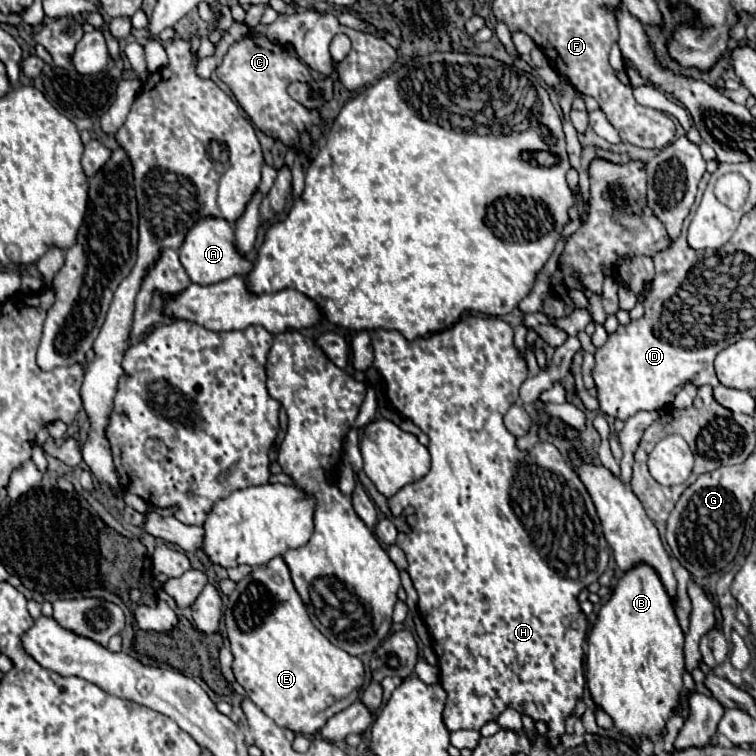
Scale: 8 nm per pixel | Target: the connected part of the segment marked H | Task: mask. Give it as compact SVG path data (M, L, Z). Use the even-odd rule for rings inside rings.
M466 315L462 317L456 325L452 325L446 331L434 333L430 337L422 337L416 341L406 341L398 331L372 331L372 347L374 347L374 369L384 381L386 397L390 405L406 419L410 419L416 427L420 427L428 437L430 437L430 457L432 457L432 467L430 473L400 489L394 497L390 497L390 509L392 515L402 515L406 507L414 507L414 519L410 517L412 533L398 535L396 545L406 553L408 559L408 573L412 577L412 583L418 591L418 611L428 627L428 633L432 637L432 649L438 657L438 667L440 667L440 685L448 693L446 709L444 709L444 723L448 731L458 731L458 729L480 729L484 723L498 719L502 709L506 705L512 705L520 713L530 715L534 721L544 721L550 725L550 731L546 737L550 737L550 743L556 745L558 737L564 733L564 719L574 711L576 701L582 697L584 691L584 639L586 639L586 617L582 615L578 607L578 593L594 583L608 567L608 543L604 539L600 519L596 515L596 509L592 505L592 499L570 467L570 463L562 457L562 453L548 441L538 441L530 453L518 449L516 437L504 427L502 417L510 403L518 401L518 391L520 385L528 377L528 367L526 359L520 355L520 351L514 345L514 331L512 327L502 321L500 317L482 317L482 315ZM578 615L576 621L572 621L568 627L562 625L562 619Z

